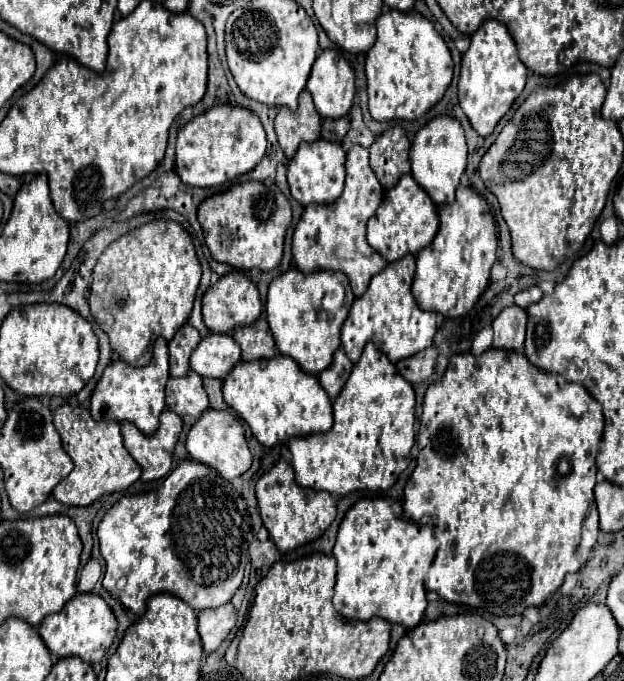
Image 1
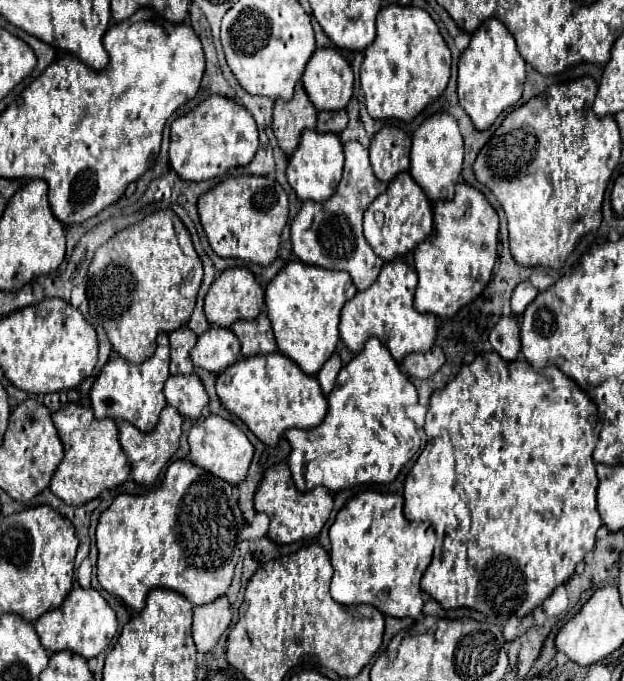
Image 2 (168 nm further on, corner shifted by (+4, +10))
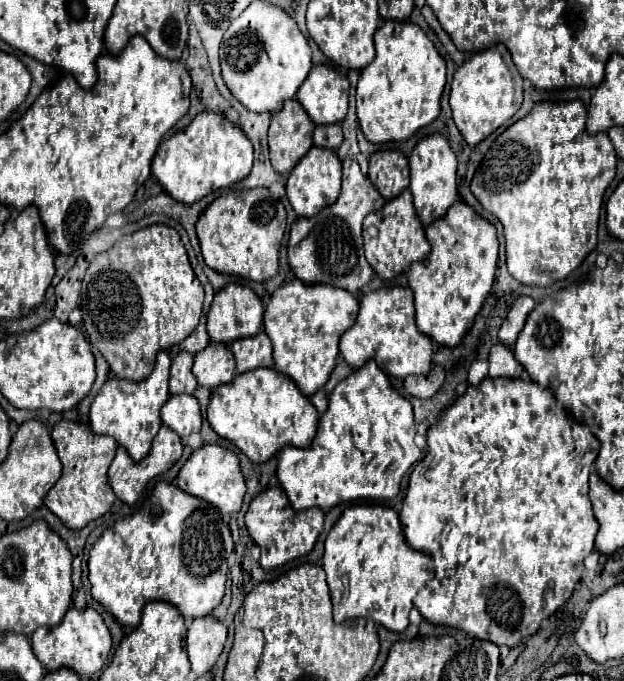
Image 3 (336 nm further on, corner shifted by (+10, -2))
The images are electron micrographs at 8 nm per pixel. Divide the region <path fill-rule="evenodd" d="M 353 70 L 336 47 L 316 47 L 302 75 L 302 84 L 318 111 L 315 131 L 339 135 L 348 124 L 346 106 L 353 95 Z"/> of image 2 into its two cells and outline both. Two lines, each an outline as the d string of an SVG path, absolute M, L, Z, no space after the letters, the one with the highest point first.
M316 47L302 75L302 84L317 111L346 109L353 95L353 70L336 47Z
M346 109L338 111L318 111L315 131L339 135L348 124Z

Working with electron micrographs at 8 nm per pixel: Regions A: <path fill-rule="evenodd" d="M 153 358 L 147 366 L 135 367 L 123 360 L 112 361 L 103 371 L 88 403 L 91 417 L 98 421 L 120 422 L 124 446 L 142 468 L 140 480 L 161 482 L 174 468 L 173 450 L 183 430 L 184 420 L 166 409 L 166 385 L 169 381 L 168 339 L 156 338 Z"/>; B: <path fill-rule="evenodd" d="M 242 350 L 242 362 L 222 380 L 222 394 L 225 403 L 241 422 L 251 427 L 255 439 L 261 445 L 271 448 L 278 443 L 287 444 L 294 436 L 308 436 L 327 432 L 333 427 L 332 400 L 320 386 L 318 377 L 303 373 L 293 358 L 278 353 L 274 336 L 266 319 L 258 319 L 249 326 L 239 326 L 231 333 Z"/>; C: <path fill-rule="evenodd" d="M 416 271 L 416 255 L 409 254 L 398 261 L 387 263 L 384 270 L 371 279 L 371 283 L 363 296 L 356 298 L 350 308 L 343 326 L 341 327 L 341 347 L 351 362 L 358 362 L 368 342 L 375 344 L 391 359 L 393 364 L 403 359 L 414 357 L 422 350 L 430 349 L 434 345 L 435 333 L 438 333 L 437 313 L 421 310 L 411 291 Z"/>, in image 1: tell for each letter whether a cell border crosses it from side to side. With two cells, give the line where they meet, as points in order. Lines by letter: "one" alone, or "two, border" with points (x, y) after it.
A: two, border (165, 408), (159, 415), (158, 425), (152, 433), (142, 433), (130, 421), (120, 423)
B: two, border (277, 352), (269, 358), (262, 357), (250, 361), (242, 361)
C: one

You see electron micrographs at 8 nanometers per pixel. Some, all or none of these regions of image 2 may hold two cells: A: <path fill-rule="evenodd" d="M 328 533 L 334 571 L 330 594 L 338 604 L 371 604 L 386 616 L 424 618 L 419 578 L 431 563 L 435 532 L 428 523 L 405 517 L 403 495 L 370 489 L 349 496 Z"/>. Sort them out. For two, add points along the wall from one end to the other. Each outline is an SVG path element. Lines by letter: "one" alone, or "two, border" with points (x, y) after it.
A: one

